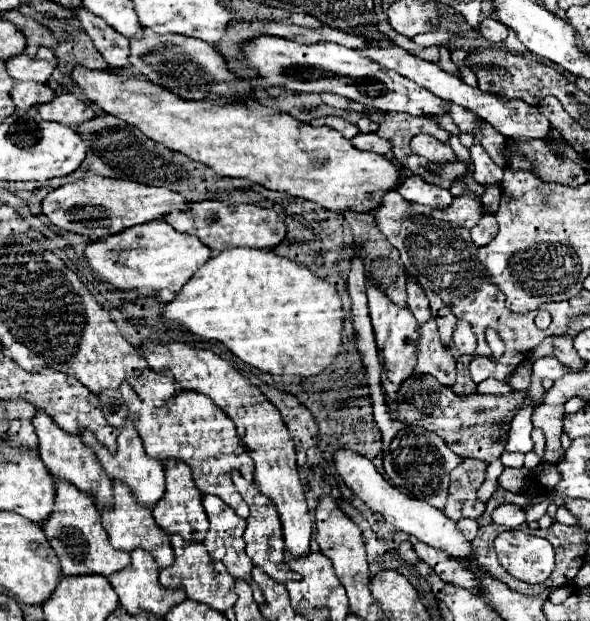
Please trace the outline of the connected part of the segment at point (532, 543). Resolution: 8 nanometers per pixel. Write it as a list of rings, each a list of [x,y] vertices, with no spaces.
[[[506,530],[494,540],[494,548],[506,572],[528,584],[546,582],[554,570],[554,550],[544,538]]]

